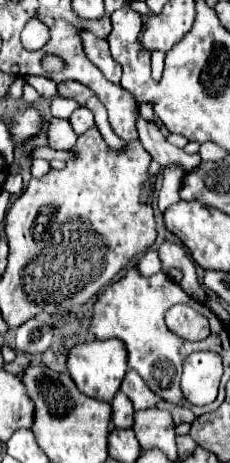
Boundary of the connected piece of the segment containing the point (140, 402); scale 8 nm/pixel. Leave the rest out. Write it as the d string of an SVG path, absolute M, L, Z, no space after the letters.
M128 369L126 377L122 381L120 391L130 397L130 401L134 403L136 411L156 407L156 403L158 403L158 397L148 389L148 385L144 383L144 379L134 369Z

